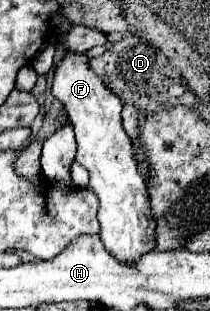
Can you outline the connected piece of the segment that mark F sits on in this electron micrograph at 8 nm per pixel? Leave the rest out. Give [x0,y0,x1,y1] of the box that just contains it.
[53,54,155,260]

